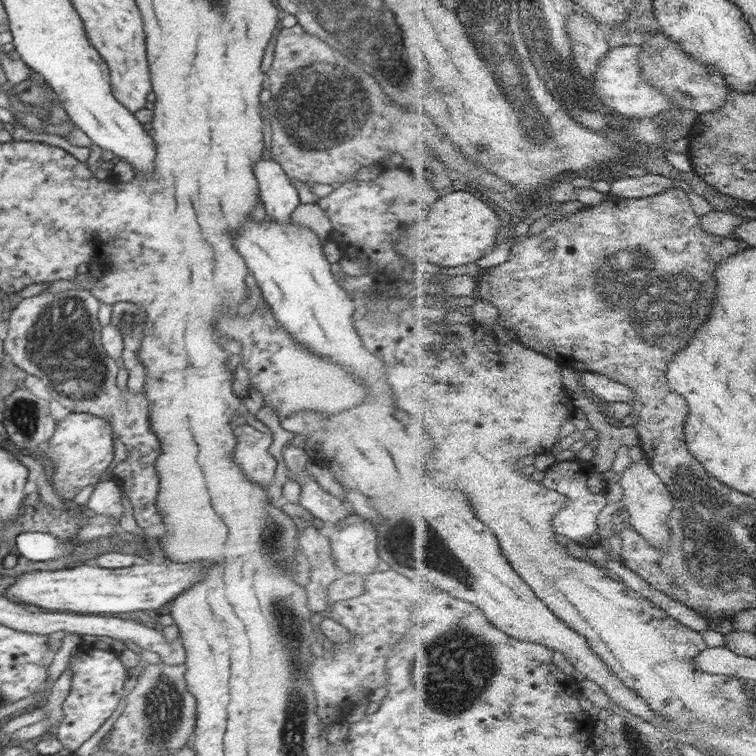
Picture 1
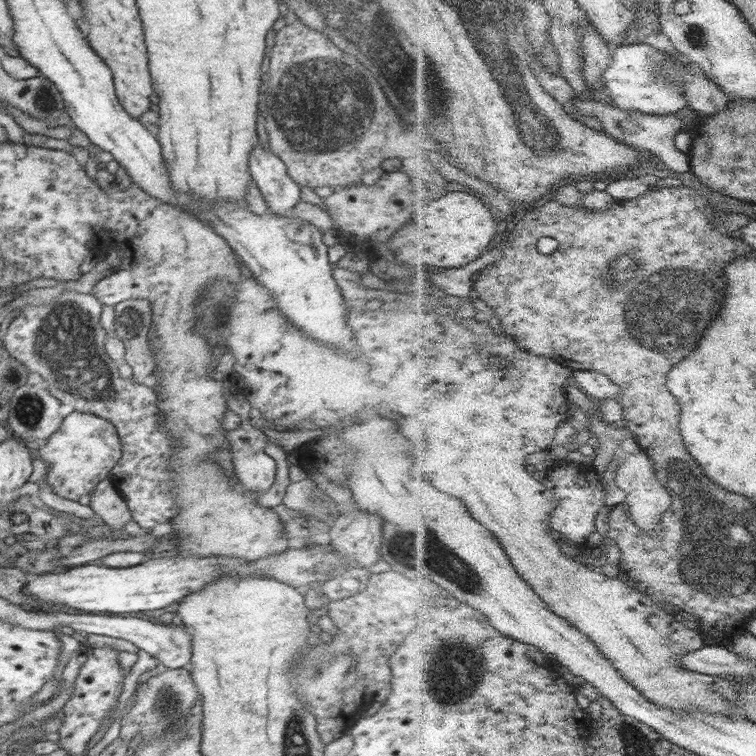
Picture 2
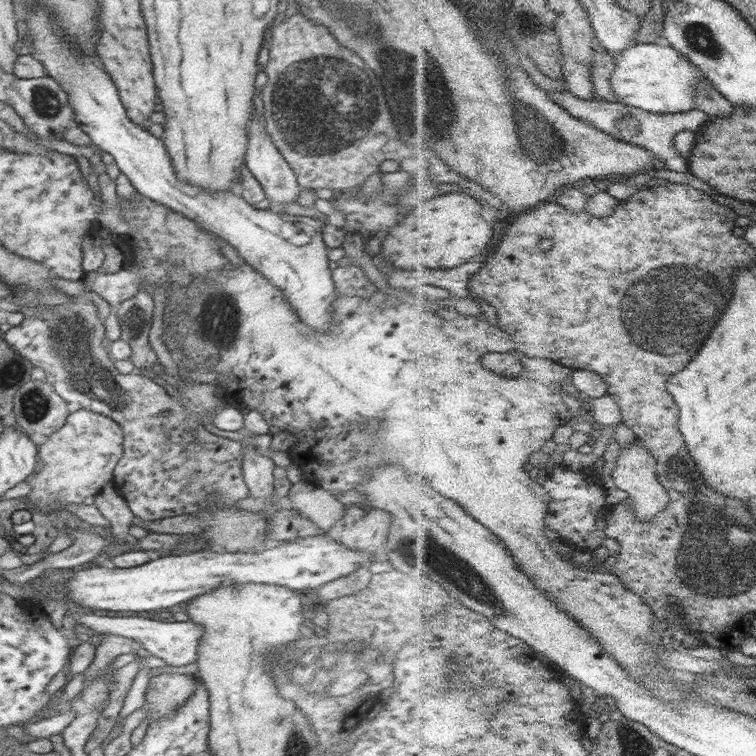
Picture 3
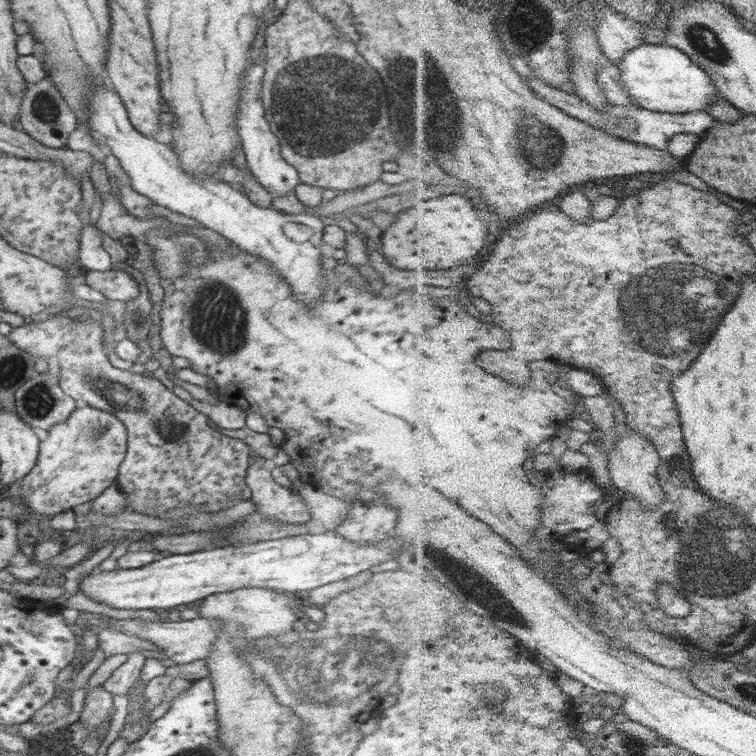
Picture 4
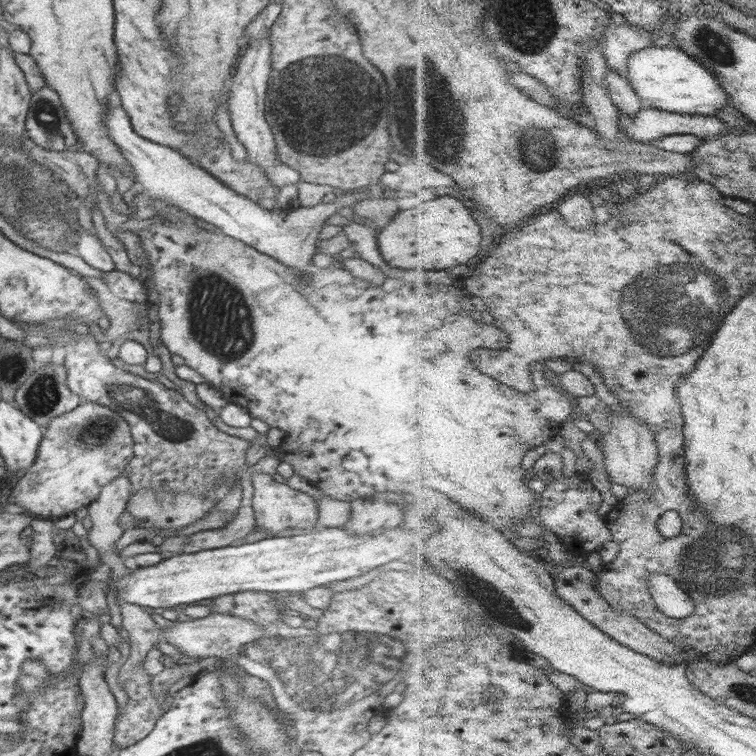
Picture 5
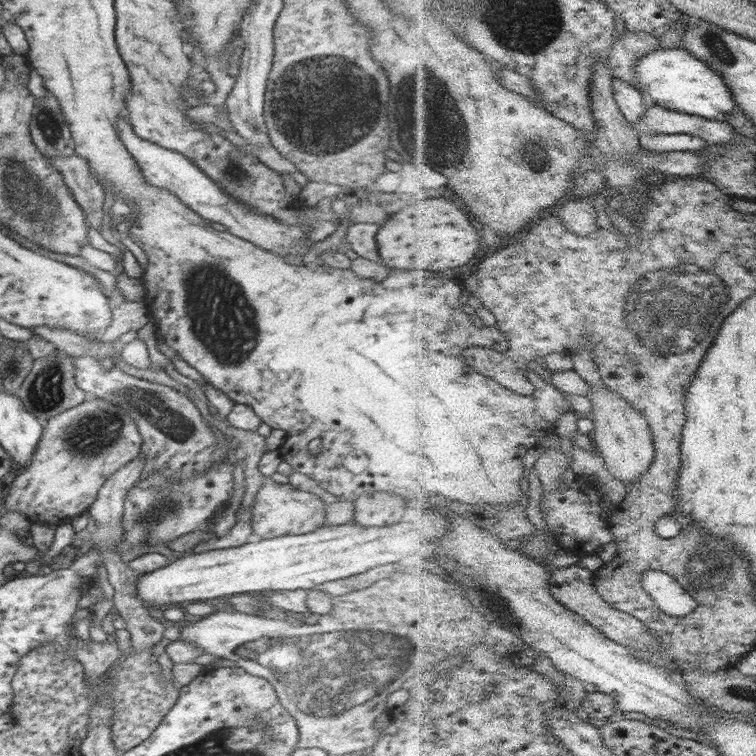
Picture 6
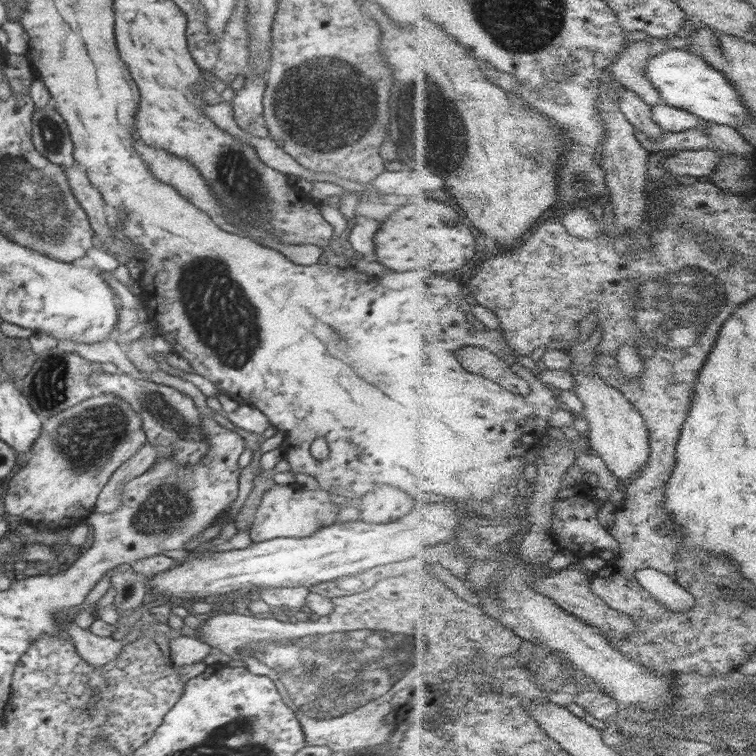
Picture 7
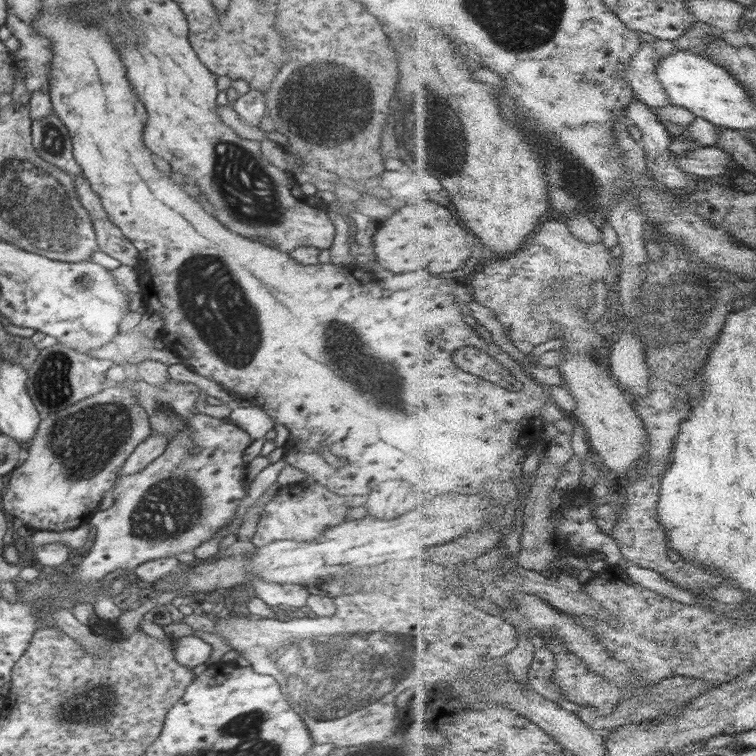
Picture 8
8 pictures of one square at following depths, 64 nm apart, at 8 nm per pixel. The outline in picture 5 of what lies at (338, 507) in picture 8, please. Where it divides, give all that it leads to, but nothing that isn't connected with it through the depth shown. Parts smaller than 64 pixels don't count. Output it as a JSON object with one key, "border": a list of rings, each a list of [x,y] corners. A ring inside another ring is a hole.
{"border":[[[264,473],[252,474],[252,486],[255,526],[258,530],[266,532],[266,537],[284,535],[289,529],[293,529],[294,533],[300,533],[301,530],[312,528],[318,521],[318,501],[308,493],[292,489],[286,483],[278,483],[272,475]]]}

